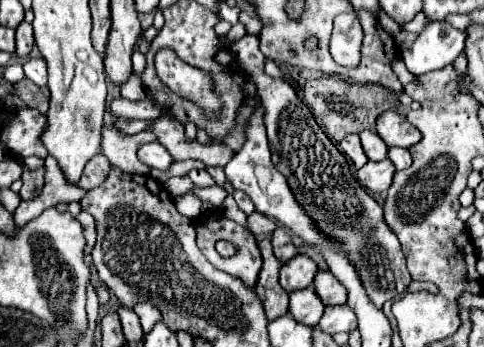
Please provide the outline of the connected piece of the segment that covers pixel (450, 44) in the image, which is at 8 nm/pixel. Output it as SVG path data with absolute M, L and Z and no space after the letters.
M432 21L414 41L410 53L404 55L406 67L412 75L424 75L428 71L444 69L462 51L468 31L456 29L448 21Z

